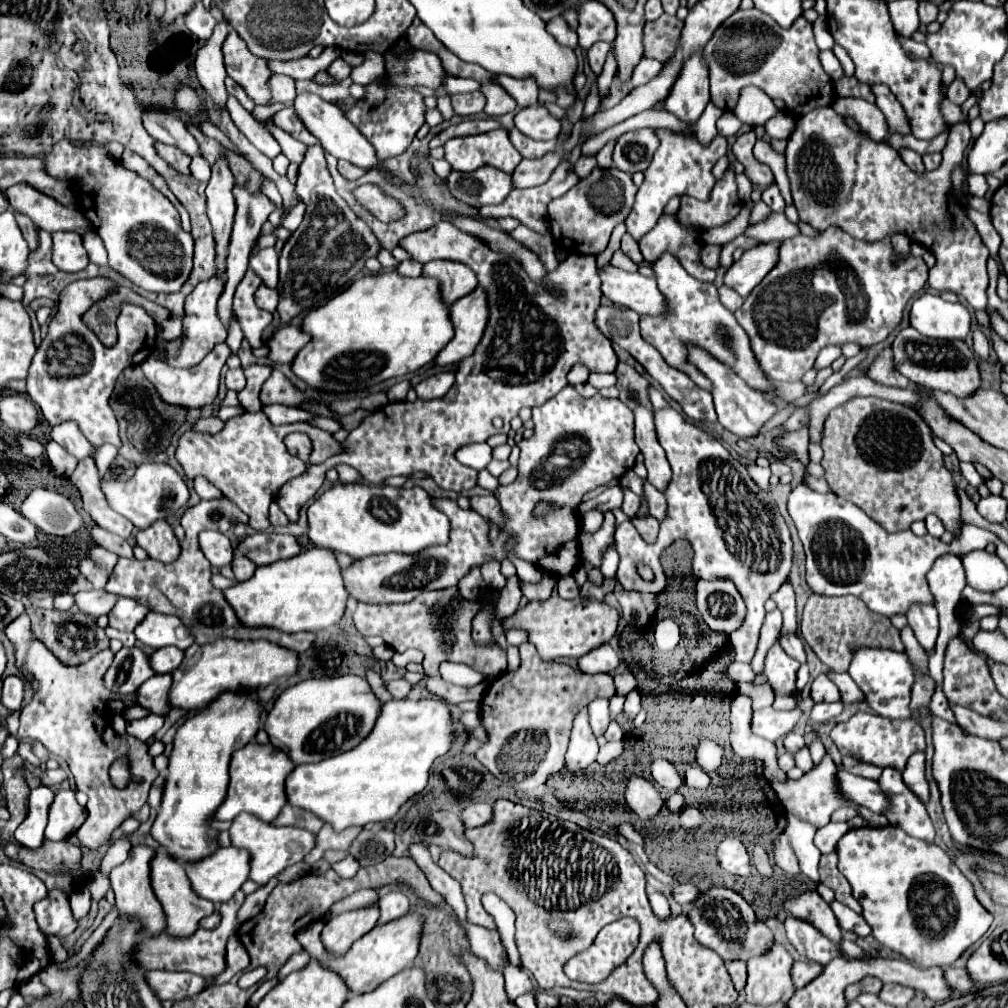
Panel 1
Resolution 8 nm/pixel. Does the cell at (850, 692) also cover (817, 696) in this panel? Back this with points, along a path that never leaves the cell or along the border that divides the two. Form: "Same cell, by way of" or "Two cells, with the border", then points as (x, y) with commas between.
Two cells, with the border (826, 673), (828, 675), (828, 678), (832, 679), (832, 682), (836, 684), (837, 689), (840, 691), (841, 701)

